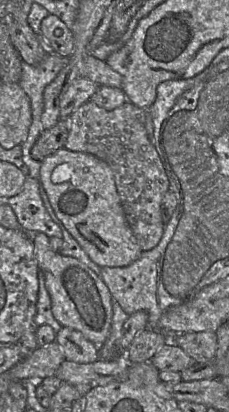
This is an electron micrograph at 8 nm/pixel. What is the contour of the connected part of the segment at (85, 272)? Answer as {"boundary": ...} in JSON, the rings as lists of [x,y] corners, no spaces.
{"boundary":[[[33,233],[32,240],[39,270],[45,277],[54,317],[62,326],[81,332],[85,338],[100,346],[108,338],[113,320],[112,295],[108,287],[102,278],[84,263],[53,250],[46,234]]]}

